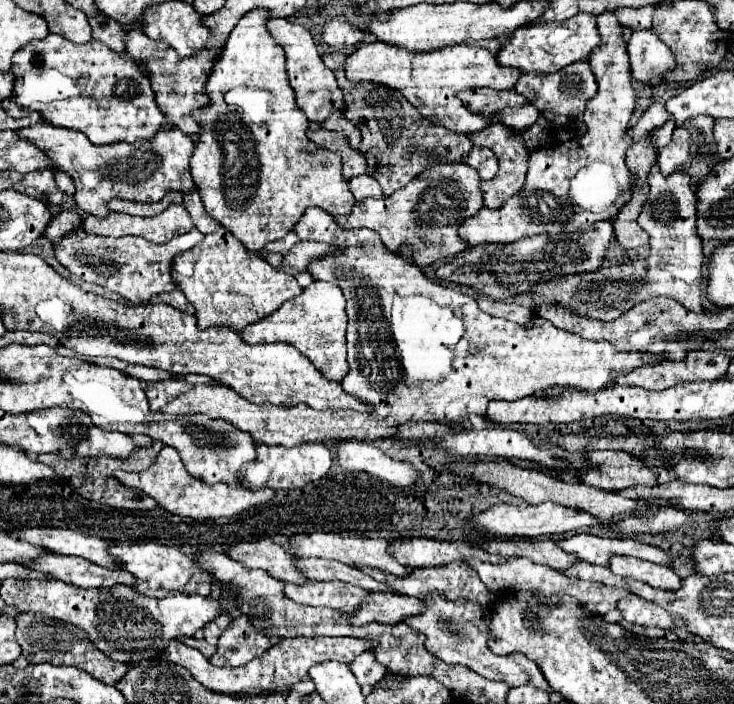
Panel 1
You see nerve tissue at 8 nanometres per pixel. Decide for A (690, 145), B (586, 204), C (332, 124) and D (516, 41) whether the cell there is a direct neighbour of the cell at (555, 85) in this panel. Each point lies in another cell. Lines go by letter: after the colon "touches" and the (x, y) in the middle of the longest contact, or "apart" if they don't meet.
A: apart
B: touches (594, 93)
C: apart
D: touches (554, 72)

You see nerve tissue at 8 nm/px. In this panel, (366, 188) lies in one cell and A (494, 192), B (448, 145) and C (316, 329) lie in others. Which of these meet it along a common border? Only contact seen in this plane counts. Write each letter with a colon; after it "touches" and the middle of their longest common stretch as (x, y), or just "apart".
A: apart
B: touches (378, 184)
C: apart

